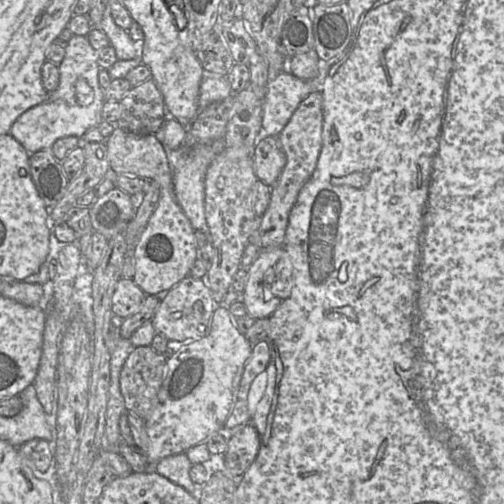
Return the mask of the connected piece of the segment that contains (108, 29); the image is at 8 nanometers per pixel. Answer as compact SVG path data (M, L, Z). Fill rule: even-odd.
M109 6L104 11L99 29L109 38L118 60L141 58L141 46L130 37L129 32L120 28L113 20Z

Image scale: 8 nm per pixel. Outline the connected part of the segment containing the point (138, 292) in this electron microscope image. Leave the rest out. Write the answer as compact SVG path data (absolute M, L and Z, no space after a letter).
M122 277L112 296L112 313L122 318L130 317L139 311L146 296L133 279Z

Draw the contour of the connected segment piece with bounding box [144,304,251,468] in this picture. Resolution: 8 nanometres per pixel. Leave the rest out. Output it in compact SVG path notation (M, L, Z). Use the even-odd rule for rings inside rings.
M218 304L213 311L207 334L200 339L182 345L167 360L167 374L158 393L158 403L150 417L144 421L149 446L144 453L152 465L164 457L184 453L191 447L204 443L222 430L233 408L240 386L244 366L250 356L251 345L237 329L228 308Z

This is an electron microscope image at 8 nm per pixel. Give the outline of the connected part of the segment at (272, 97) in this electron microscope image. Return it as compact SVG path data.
M322 63L319 75L310 80L281 72L267 84L262 100L262 136L278 137L300 102L310 93L321 92L327 74L327 63Z

